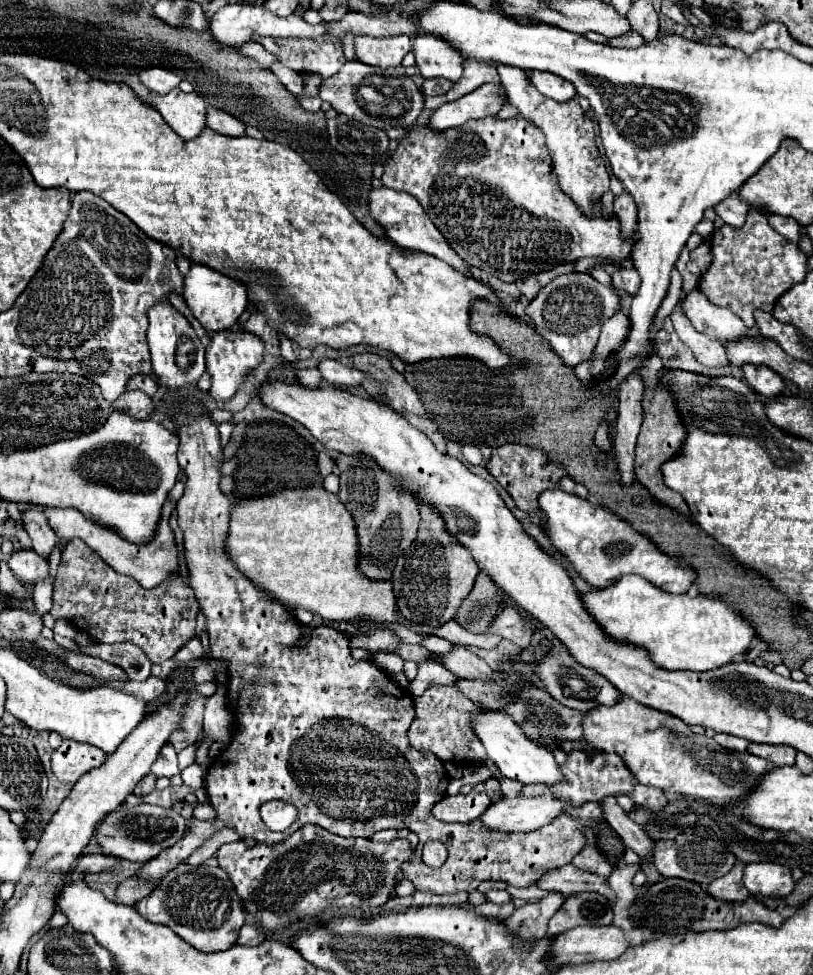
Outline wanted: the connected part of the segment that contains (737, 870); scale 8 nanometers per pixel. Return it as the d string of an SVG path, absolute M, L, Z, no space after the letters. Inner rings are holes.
M742 863L734 865L734 869L728 875L724 875L708 885L708 893L712 897L718 897L720 901L734 901L734 903L746 901L746 897L750 897L750 893L742 885L742 869L744 869Z

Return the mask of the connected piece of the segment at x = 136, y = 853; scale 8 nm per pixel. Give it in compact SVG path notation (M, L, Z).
M120 805L114 813L104 817L104 821L96 829L96 837L106 855L146 863L158 857L158 853L162 853L164 849L174 847L184 837L186 831L188 831L186 819L174 809L164 809L158 805L136 805L136 807Z

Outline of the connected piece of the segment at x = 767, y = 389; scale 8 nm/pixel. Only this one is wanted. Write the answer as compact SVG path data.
M744 365L742 367L744 373L744 381L760 395L764 395L766 399L770 397L778 397L784 391L784 381L778 373L774 373L772 369L760 367L760 365Z

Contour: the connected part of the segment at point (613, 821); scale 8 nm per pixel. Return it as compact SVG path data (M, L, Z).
M606 797L602 803L604 809L604 817L610 823L610 827L620 835L620 839L624 841L626 847L630 847L638 857L640 857L640 865L652 855L652 841L646 837L646 833L642 831L640 825L636 825L616 803L616 797Z

